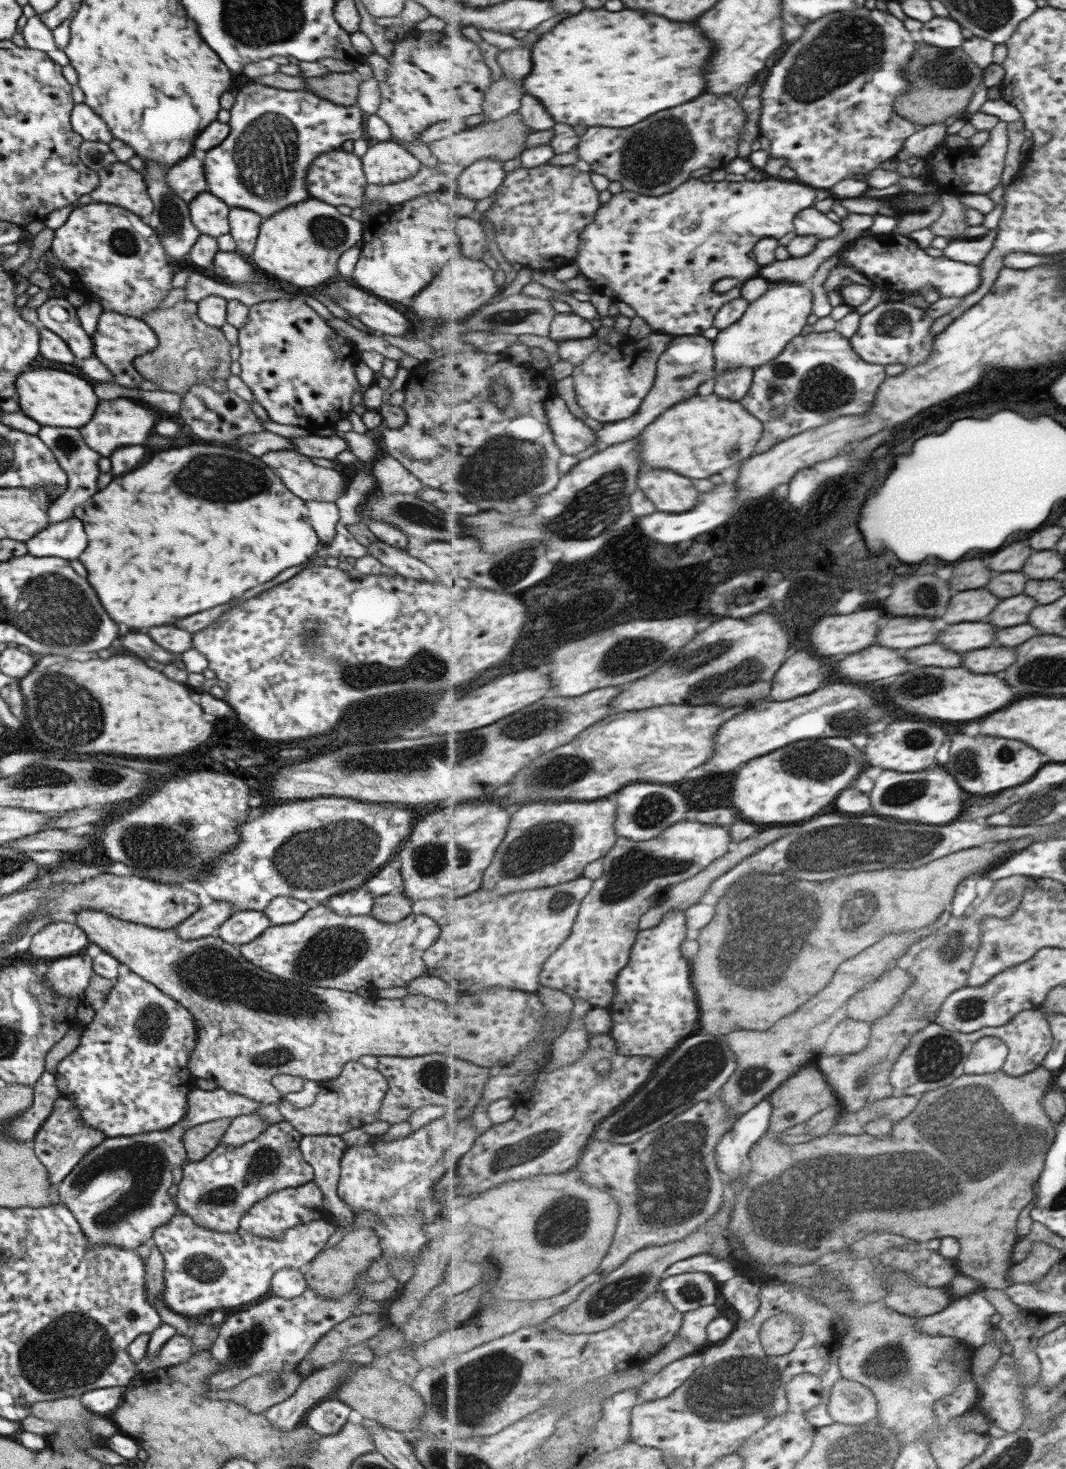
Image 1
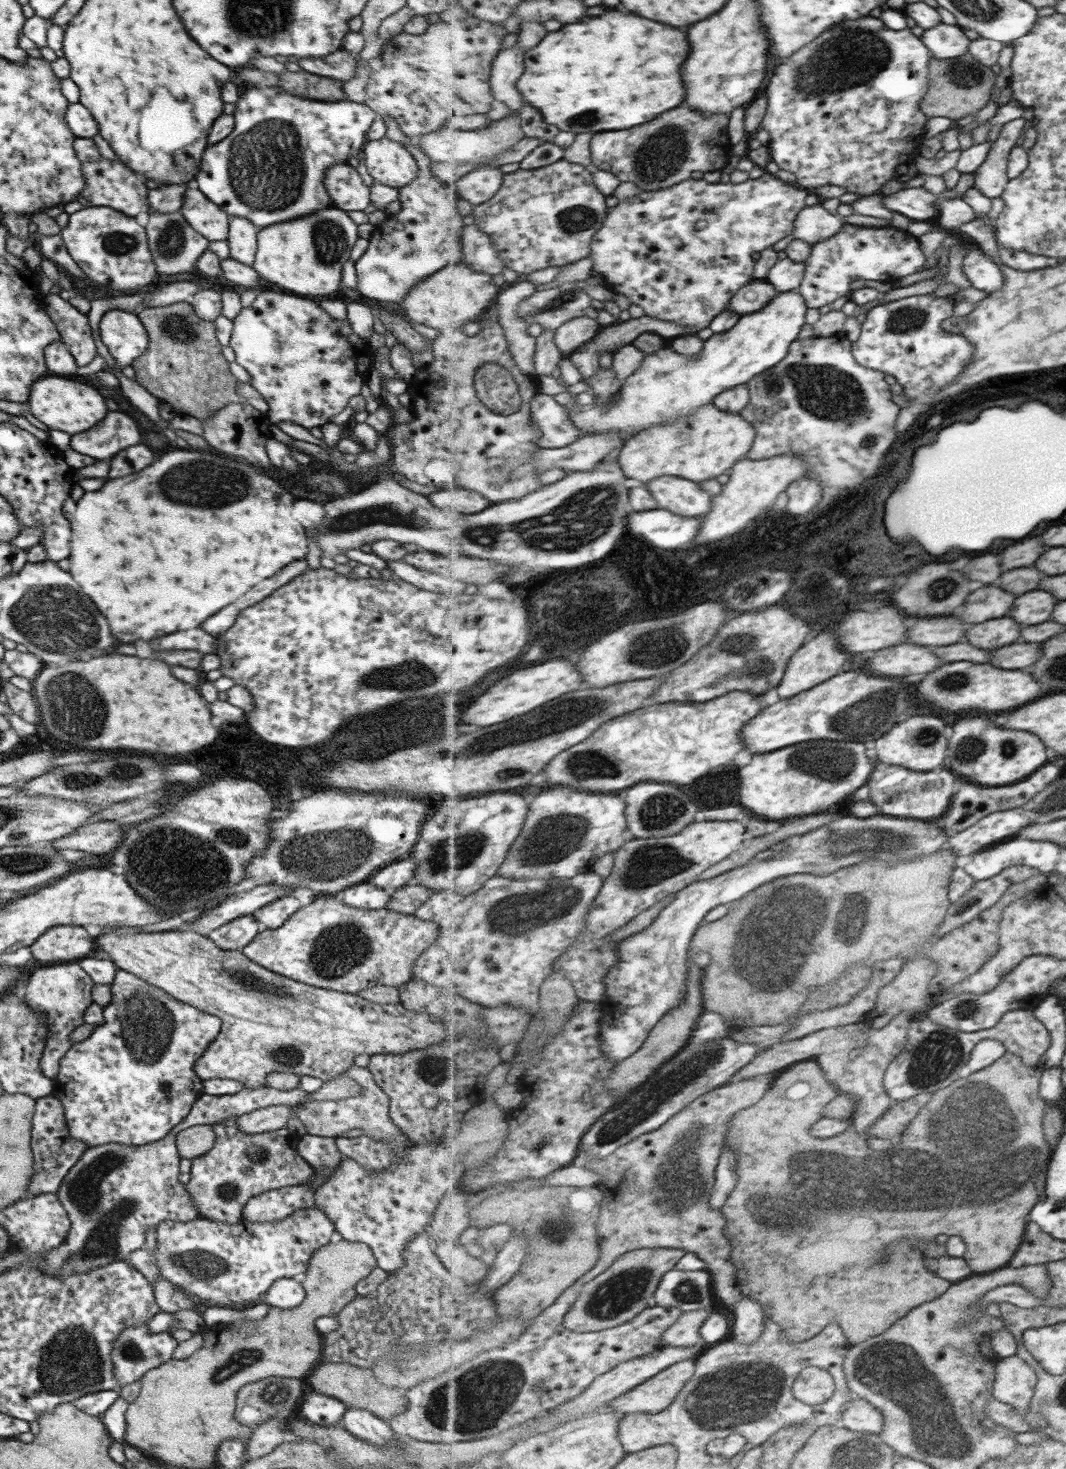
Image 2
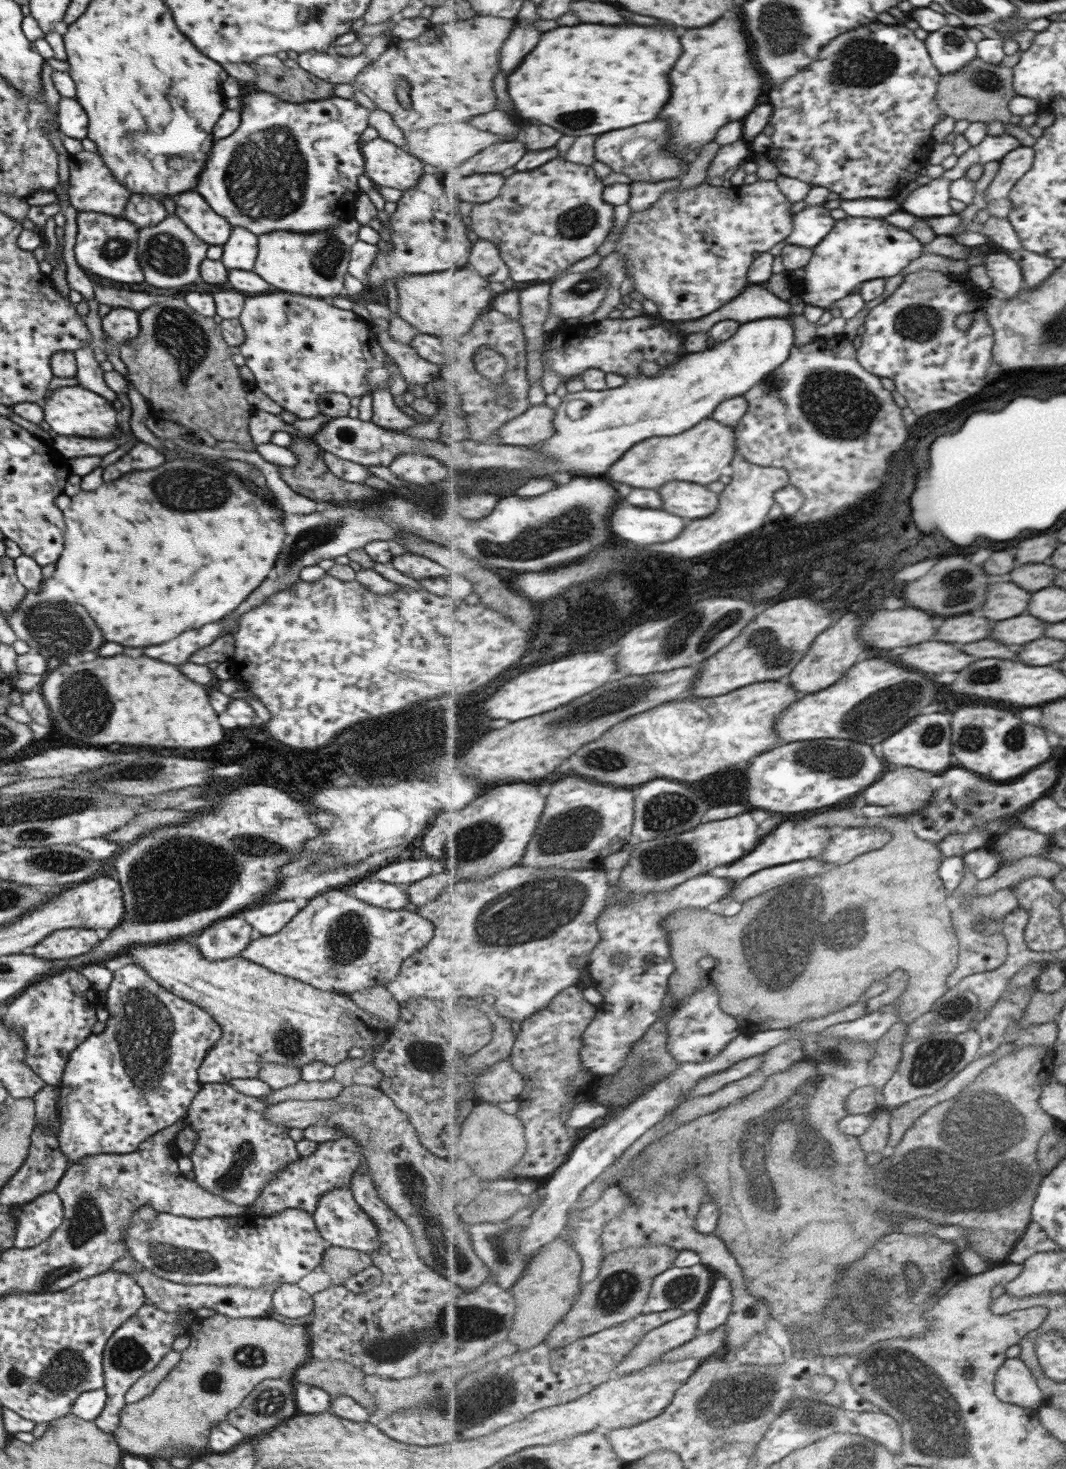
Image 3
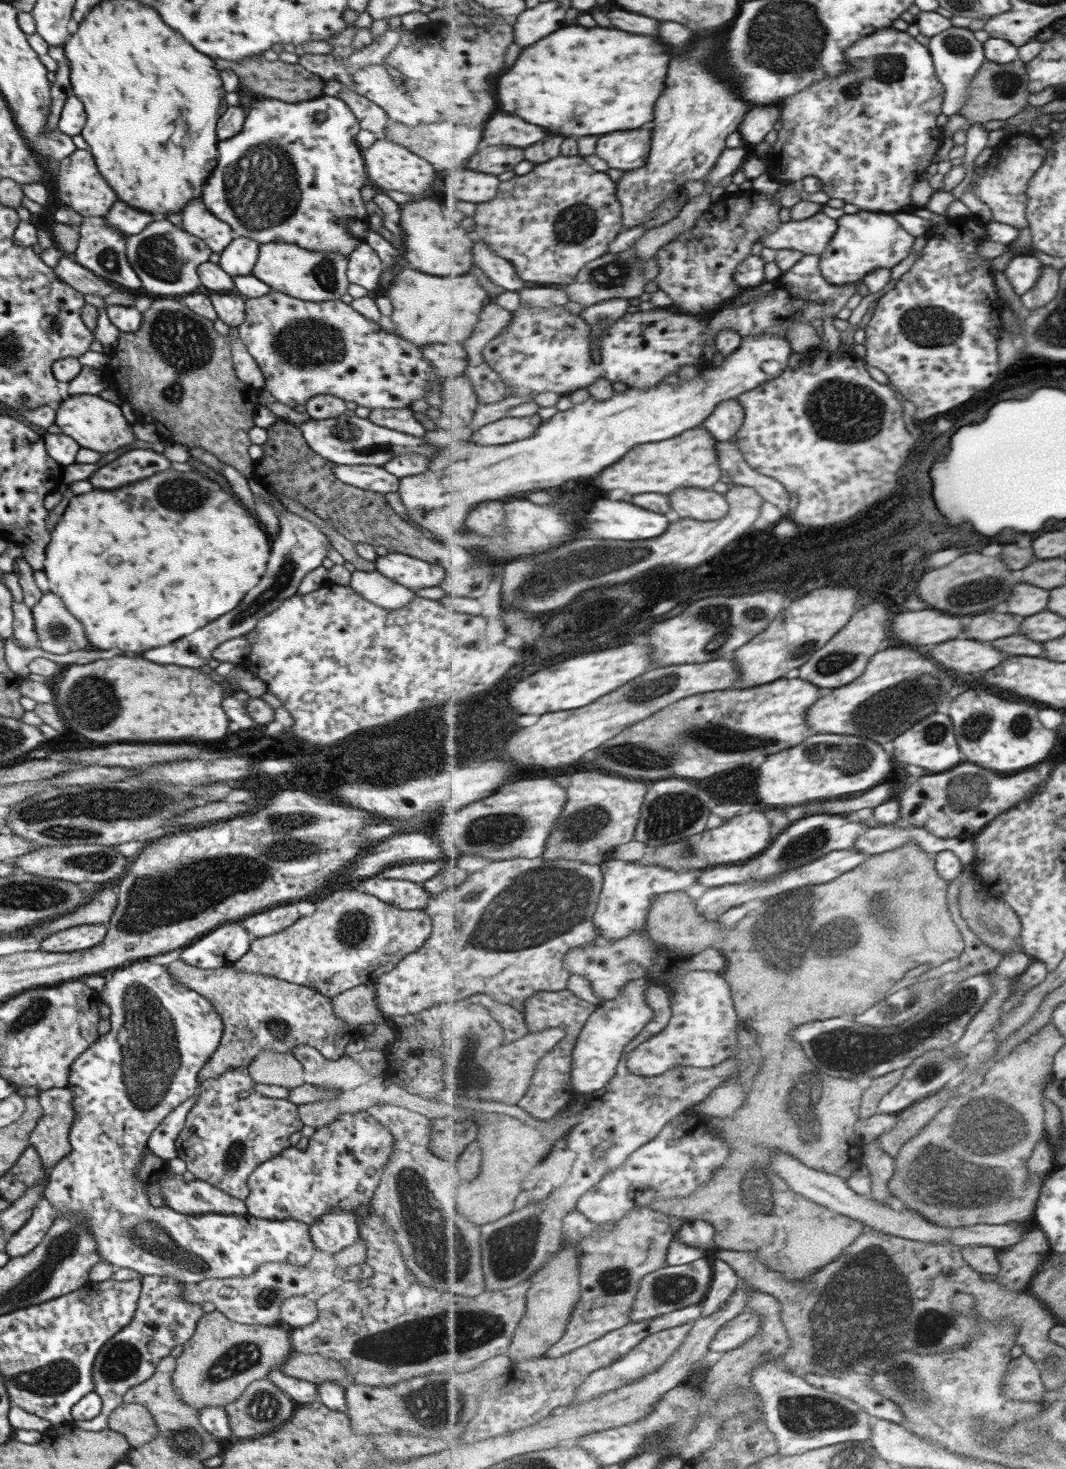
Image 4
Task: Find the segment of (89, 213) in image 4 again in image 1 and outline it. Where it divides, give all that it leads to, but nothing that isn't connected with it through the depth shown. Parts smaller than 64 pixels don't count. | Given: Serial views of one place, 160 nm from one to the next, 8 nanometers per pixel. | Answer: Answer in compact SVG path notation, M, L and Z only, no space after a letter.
M113 162L95 174L98 184L89 193L92 203L111 204L144 220L151 214L154 207L147 195L147 186L141 174L131 169L127 162Z

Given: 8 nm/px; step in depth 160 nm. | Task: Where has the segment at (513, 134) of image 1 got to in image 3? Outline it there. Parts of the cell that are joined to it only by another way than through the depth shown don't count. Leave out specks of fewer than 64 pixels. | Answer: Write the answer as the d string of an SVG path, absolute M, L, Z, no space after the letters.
M449 123L432 125L428 128L421 128L417 131L404 133L404 139L406 142L406 151L415 158L418 158L425 166L429 166L430 169L434 169L433 166L441 166L441 168L455 169L457 166L461 166L463 162L467 162L470 158L473 158L475 154L479 154L481 150L493 146L493 144L499 144L503 142L503 136L495 134L494 132L479 130L469 123Z

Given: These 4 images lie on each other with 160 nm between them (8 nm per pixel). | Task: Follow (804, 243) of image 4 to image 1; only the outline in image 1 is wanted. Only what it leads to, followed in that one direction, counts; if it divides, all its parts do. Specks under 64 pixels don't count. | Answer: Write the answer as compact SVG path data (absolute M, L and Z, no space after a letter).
M815 208L799 212L794 220L795 234L798 236L817 236L817 238L835 238L843 233L843 226L829 220L825 213Z

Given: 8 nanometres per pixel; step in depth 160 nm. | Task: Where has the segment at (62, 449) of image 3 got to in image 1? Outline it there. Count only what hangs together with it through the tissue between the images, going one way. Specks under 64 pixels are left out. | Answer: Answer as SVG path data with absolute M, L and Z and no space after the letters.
M117 397L111 400L98 399L97 410L93 412L91 420L79 428L83 442L89 448L95 448L101 456L109 456L117 446L127 446L127 444L143 444L147 436L153 430L153 424L161 418L159 411L151 405L141 400L129 399L127 397Z

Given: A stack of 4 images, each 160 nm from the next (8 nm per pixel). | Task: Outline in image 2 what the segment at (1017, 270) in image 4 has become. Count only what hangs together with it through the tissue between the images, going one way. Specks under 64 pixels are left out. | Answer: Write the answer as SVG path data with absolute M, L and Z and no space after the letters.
M980 249L969 252L963 263L963 270L973 288L988 294L1003 288L1006 281L1002 267Z

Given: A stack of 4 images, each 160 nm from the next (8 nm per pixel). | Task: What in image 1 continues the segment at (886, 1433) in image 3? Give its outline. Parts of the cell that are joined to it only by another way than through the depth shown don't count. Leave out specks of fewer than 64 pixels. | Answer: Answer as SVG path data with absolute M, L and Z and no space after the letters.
M841 1378L830 1390L827 1409L835 1423L866 1426L878 1417L878 1400L867 1385Z

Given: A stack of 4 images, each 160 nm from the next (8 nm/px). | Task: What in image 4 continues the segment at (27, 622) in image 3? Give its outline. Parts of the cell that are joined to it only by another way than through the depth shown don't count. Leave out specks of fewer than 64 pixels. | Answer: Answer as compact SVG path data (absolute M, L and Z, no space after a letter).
M47 592L39 597L34 606L30 608L33 626L35 629L38 647L45 652L64 655L72 650L85 650L87 648L87 638L83 634L81 624L77 624L77 620L63 608L63 602Z

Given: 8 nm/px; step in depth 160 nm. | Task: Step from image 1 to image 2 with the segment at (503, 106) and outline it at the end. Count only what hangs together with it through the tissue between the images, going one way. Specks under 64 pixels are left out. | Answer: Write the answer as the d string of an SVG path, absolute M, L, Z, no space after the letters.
M517 42L514 46L500 51L495 57L490 80L496 100L507 104L511 110L519 110L525 106L525 100L517 90L517 82L525 72L523 52L519 48Z

